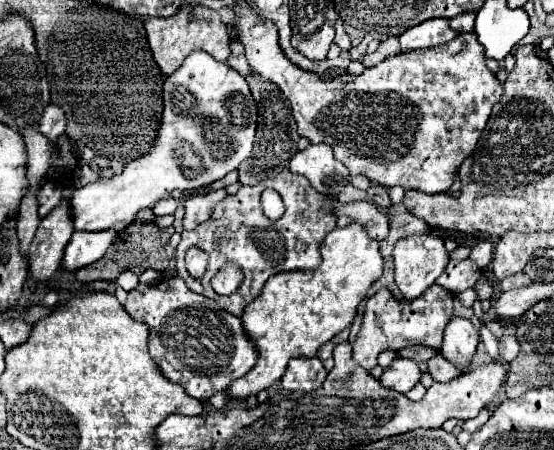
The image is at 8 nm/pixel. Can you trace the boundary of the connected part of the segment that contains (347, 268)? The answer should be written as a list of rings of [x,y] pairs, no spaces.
[[[358,223],[330,231],[320,245],[320,253],[322,263],[318,269],[276,273],[266,281],[264,293],[244,309],[240,321],[246,337],[254,343],[258,361],[250,373],[238,377],[238,381],[226,389],[230,399],[246,399],[274,385],[284,375],[292,357],[314,357],[320,345],[354,321],[358,303],[382,275],[378,241],[370,239]]]

